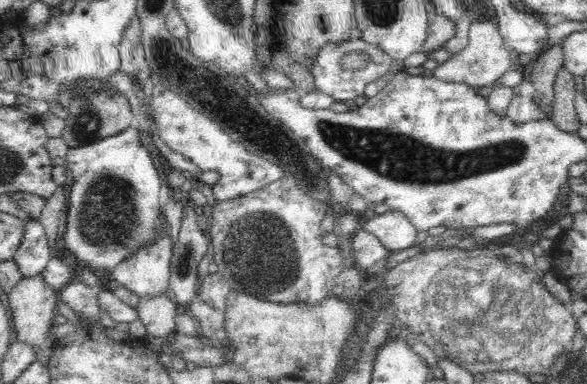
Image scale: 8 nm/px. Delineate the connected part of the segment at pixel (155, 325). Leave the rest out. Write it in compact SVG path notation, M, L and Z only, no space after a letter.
M166 293L159 297L141 297L136 307L147 335L163 339L175 330L174 319L179 310Z

